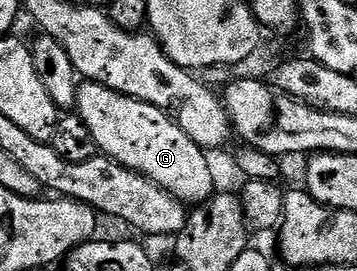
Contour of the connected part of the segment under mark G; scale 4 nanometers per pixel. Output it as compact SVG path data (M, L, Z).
M83 80L78 86L76 112L92 130L99 154L144 174L187 206L197 207L214 196L214 169L206 158L209 157L207 150L188 139L164 110L112 91L98 81Z

